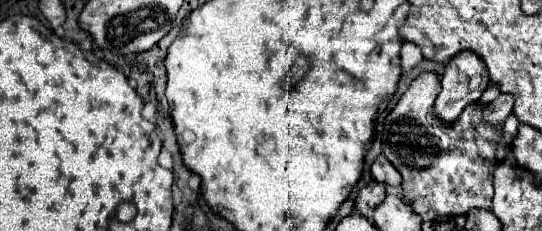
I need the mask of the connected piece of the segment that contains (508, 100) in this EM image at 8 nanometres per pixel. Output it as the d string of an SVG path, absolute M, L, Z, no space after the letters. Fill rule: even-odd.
M499 95L493 103L489 103L487 111L483 113L483 119L491 125L503 125L505 119L509 117L509 113L513 111L513 95Z

